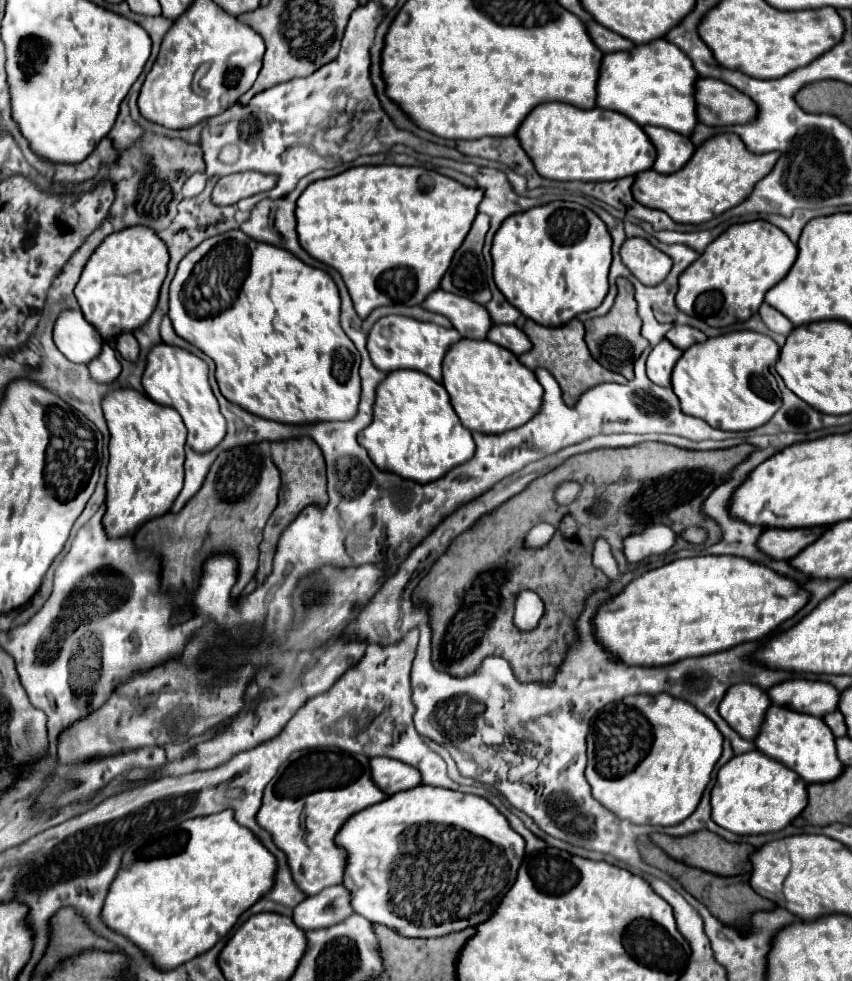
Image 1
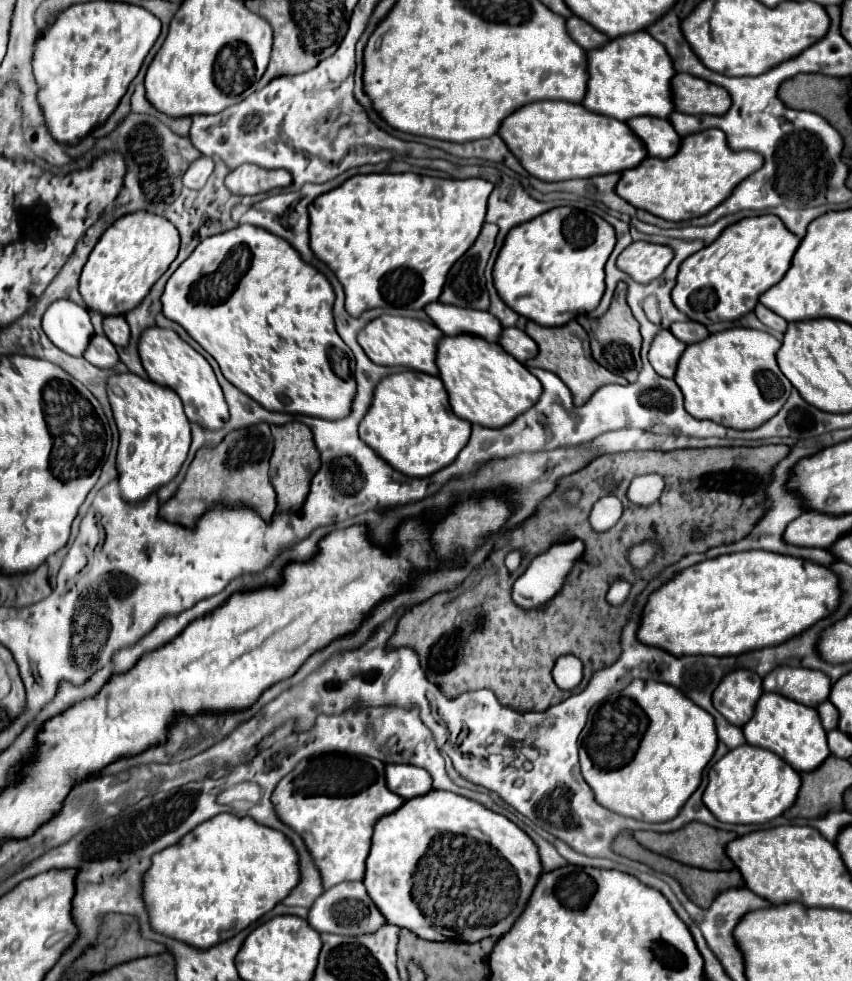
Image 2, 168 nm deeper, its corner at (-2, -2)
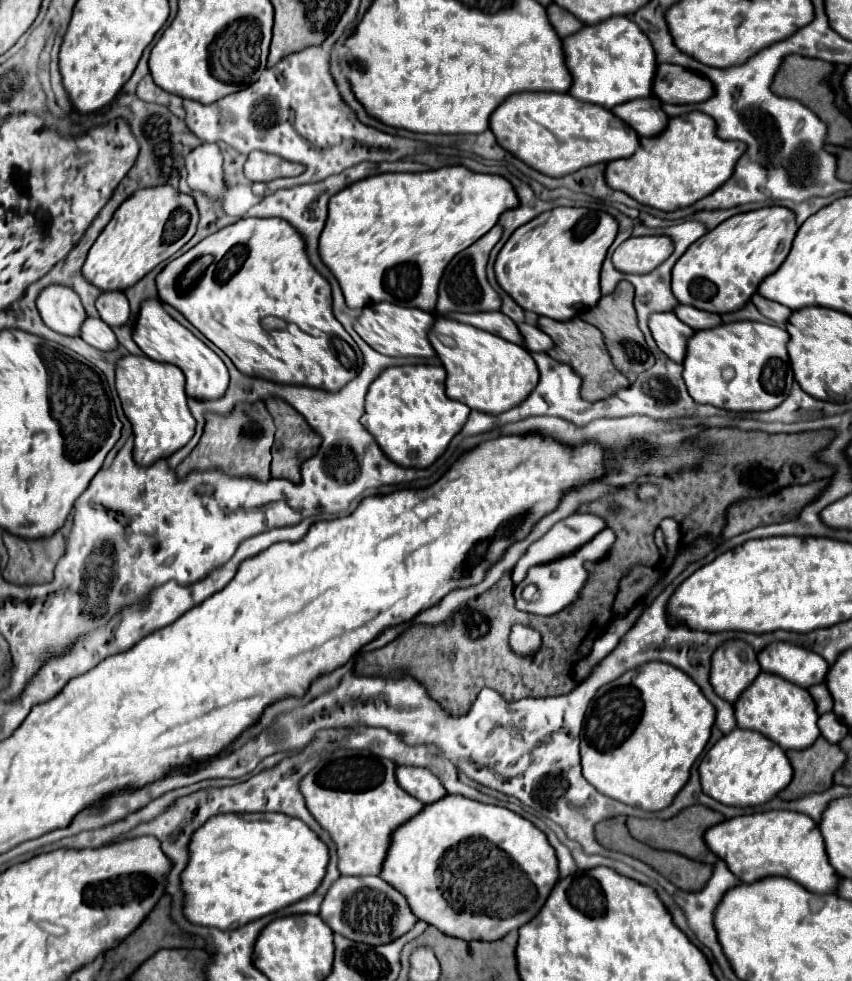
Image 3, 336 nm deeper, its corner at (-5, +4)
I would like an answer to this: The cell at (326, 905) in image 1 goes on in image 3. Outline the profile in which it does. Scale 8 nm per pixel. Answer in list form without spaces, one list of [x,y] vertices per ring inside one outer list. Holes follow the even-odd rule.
[[[341,876],[325,894],[319,916],[333,932],[371,946],[387,944],[403,936],[417,922],[405,898],[379,876]]]

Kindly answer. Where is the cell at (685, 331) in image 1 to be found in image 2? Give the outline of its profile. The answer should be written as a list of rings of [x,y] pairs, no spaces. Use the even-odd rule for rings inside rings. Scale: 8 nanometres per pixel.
[[[686,320],[686,322],[674,322],[670,326],[670,332],[682,340],[684,344],[694,344],[694,342],[700,342],[704,338],[708,338],[708,330],[704,324],[698,324],[698,322],[692,322],[692,320]]]

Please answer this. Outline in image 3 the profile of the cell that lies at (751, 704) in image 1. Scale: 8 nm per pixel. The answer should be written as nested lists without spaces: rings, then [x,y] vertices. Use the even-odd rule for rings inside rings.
[[[729,640],[725,646],[719,646],[713,652],[711,658],[711,686],[715,690],[715,694],[731,704],[735,704],[743,692],[743,688],[749,688],[749,684],[759,676],[761,668],[757,662],[757,654],[753,652],[753,648],[741,640]]]

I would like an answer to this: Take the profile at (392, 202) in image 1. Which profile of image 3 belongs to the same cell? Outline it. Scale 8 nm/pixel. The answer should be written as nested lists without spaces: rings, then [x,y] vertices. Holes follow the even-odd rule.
[[[445,166],[413,174],[375,174],[343,188],[329,200],[329,216],[319,238],[319,254],[337,276],[349,308],[393,302],[431,312],[435,310],[439,280],[451,258],[489,232],[501,212],[515,206],[515,190],[503,176],[479,174],[465,166]]]

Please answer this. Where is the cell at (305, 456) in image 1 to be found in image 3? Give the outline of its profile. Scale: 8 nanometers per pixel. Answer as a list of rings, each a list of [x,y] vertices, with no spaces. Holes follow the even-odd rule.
[[[273,398],[273,400],[267,400],[267,410],[269,414],[273,416],[275,420],[275,426],[277,426],[277,432],[275,432],[275,444],[273,444],[273,462],[271,462],[271,476],[273,478],[287,478],[291,480],[293,484],[299,484],[301,482],[301,464],[305,460],[309,460],[311,456],[317,454],[319,446],[321,446],[321,436],[305,422],[305,418],[295,410],[291,408],[287,402],[279,400],[279,398]]]

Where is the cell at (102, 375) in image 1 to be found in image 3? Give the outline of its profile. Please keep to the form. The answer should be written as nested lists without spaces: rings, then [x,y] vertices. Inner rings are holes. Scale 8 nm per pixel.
[[[87,318],[81,326],[81,338],[101,352],[109,352],[119,346],[113,330],[101,318]]]

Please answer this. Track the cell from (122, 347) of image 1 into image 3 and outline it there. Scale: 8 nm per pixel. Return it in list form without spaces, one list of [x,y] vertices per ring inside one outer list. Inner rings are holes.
[[[103,292],[95,306],[101,320],[111,328],[119,328],[129,320],[129,302],[123,292]]]

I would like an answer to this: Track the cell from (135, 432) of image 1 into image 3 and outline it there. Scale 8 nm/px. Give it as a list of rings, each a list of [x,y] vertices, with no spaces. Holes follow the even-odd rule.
[[[131,354],[117,360],[117,394],[135,436],[133,460],[141,468],[155,464],[155,460],[169,458],[193,438],[195,418],[187,408],[185,376],[173,364],[161,364],[147,356]]]

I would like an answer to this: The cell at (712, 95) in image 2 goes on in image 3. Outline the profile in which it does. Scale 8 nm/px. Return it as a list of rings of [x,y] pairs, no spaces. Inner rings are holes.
[[[659,64],[653,94],[669,104],[697,104],[715,94],[711,80],[675,64]]]

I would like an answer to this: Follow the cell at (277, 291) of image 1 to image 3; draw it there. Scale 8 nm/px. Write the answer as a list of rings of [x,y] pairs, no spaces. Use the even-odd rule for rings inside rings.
[[[245,218],[207,236],[163,268],[157,276],[157,290],[161,302],[179,310],[207,340],[221,348],[245,376],[257,376],[285,386],[311,386],[325,392],[337,392],[361,370],[363,356],[359,346],[331,312],[333,300],[329,282],[309,264],[305,242],[299,232],[281,218]],[[203,254],[213,254],[215,262],[193,286],[179,288],[179,276]],[[237,262],[243,262],[241,270],[235,268]]]

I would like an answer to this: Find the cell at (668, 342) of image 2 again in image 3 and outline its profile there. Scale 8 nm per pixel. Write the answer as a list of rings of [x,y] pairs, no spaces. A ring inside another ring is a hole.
[[[673,312],[651,314],[649,328],[657,342],[657,348],[673,362],[681,364],[685,358],[687,340],[693,336],[693,330],[687,328]]]

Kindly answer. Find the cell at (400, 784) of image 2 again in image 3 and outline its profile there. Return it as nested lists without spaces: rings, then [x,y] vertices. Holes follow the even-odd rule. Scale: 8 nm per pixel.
[[[397,766],[395,768],[397,782],[405,792],[421,800],[423,804],[431,804],[447,794],[443,784],[433,776],[427,768],[409,768],[409,766]]]

